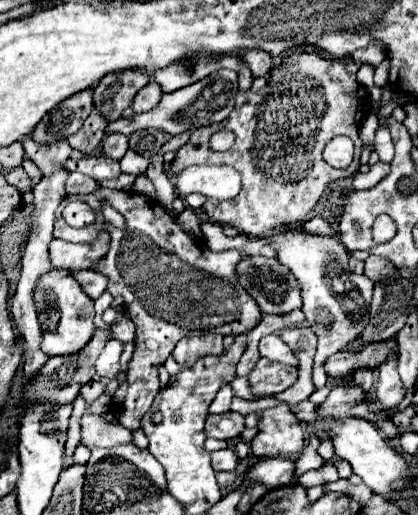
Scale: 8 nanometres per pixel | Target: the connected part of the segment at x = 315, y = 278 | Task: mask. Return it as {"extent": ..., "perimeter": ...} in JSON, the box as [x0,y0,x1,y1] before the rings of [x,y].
{"extent":[254,227,372,365],"perimeter":[[[286,227],[268,239],[254,239],[254,243],[258,247],[272,243],[278,251],[280,263],[290,267],[290,271],[296,275],[302,291],[302,311],[306,315],[306,323],[310,323],[312,331],[320,337],[318,353],[314,359],[316,365],[322,365],[328,355],[346,347],[354,339],[360,339],[368,325],[372,281],[346,269],[348,251],[336,237],[312,237],[300,233],[300,227]]]}

